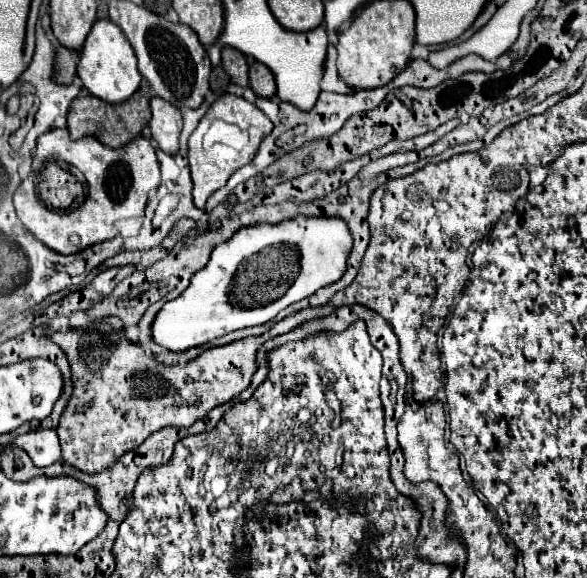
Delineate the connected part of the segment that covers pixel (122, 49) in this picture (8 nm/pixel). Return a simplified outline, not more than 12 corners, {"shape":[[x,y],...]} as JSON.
{"shape":[[109,18],[95,20],[77,76],[113,104],[137,88],[137,58]]}

